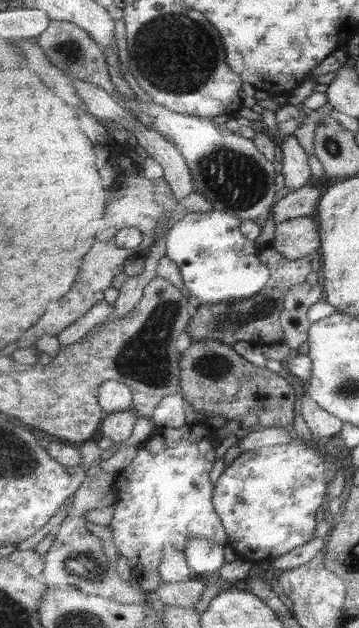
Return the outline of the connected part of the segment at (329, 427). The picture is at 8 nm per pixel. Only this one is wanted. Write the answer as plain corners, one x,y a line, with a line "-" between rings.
305,391
301,398
301,415
316,441
325,437
336,438
343,430
343,420
318,406
311,398
308,398

